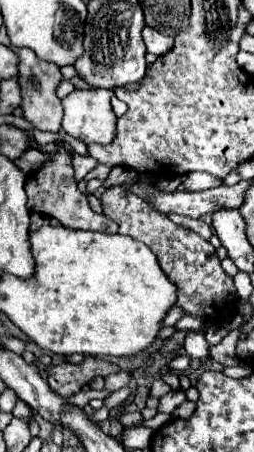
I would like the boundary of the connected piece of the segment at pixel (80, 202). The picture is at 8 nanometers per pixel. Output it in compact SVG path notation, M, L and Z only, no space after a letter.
M55 141L55 145L57 145L57 151L53 155L45 155L47 159L45 159L43 167L39 171L35 171L33 175L29 175L27 181L25 181L25 191L27 191L27 197L29 197L27 209L35 211L35 213L41 213L45 217L53 217L63 227L69 227L69 229L117 233L117 225L109 217L93 213L85 193L81 193L77 189L77 181L73 177L71 157L69 157L69 151L65 149L63 141Z

